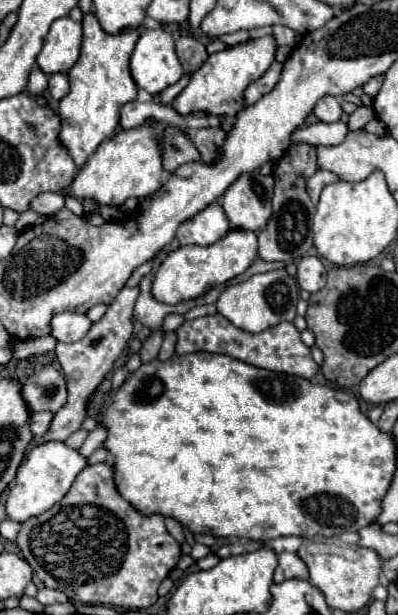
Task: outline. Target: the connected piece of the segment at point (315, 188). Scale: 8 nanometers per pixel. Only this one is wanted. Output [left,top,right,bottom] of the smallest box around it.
[308,171,340,203]

